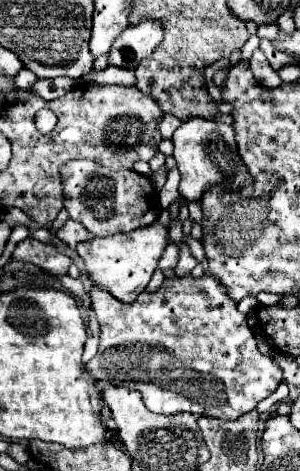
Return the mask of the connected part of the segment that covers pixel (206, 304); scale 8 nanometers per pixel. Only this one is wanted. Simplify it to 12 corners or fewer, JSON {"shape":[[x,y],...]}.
{"shape":[[215,278],[93,286],[95,380],[239,418],[283,382]]}

